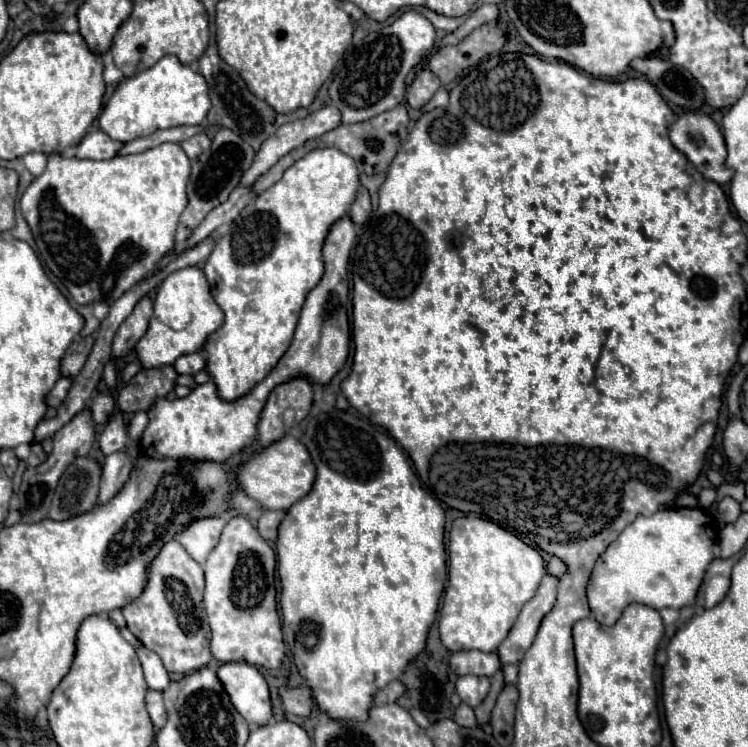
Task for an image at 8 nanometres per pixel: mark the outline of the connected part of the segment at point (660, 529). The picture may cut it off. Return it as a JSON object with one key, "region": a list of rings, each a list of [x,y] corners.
{"region":[[[668,508],[652,516],[638,516],[598,556],[592,568],[588,582],[588,604],[592,616],[600,624],[612,626],[620,618],[622,610],[632,602],[646,604],[656,610],[692,604],[706,566],[714,558],[714,546],[714,518],[700,508]]]}

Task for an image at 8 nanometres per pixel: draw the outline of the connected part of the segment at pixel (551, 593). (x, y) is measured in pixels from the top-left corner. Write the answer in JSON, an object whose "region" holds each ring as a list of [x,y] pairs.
{"region":[[[544,574],[540,588],[536,596],[524,604],[516,624],[508,632],[506,640],[498,646],[498,654],[504,664],[520,662],[524,652],[530,648],[530,644],[536,638],[536,632],[542,624],[542,618],[554,608],[556,604],[556,588],[558,588],[560,578],[552,574]]]}

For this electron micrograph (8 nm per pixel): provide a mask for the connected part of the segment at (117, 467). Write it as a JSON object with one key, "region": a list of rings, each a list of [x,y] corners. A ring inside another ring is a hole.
{"region":[[[116,452],[106,456],[104,468],[102,468],[102,478],[100,478],[100,494],[98,494],[98,504],[104,506],[108,504],[128,482],[132,472],[132,458],[124,452]]]}

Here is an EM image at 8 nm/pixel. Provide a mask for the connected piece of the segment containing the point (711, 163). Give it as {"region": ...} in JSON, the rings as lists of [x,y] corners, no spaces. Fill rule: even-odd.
{"region":[[[682,112],[676,116],[676,120],[670,124],[668,130],[670,130],[670,142],[694,164],[694,168],[706,180],[716,182],[716,184],[726,184],[732,178],[732,172],[728,172],[728,168],[724,164],[726,148],[724,148],[722,132],[710,116],[698,114],[698,112]]]}

